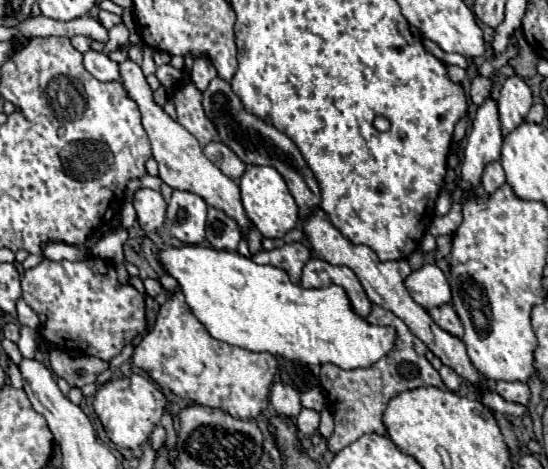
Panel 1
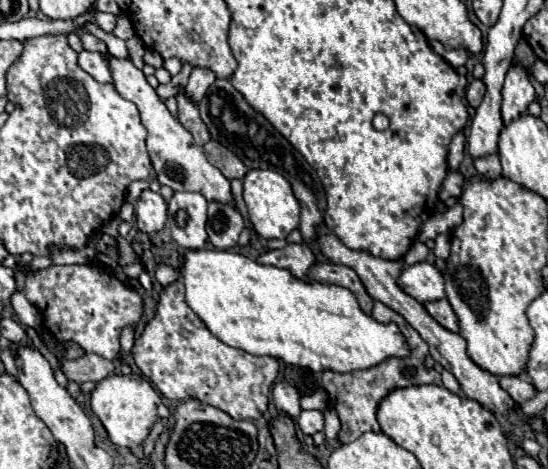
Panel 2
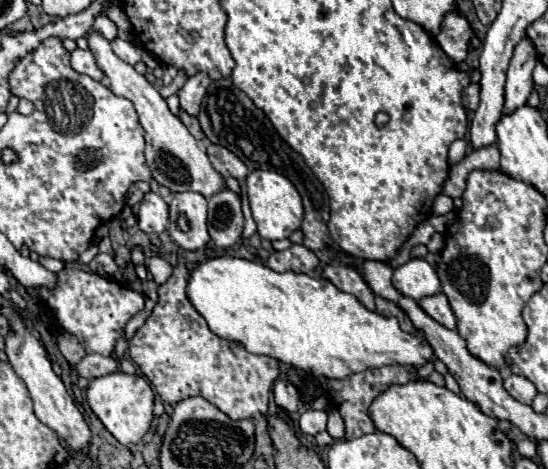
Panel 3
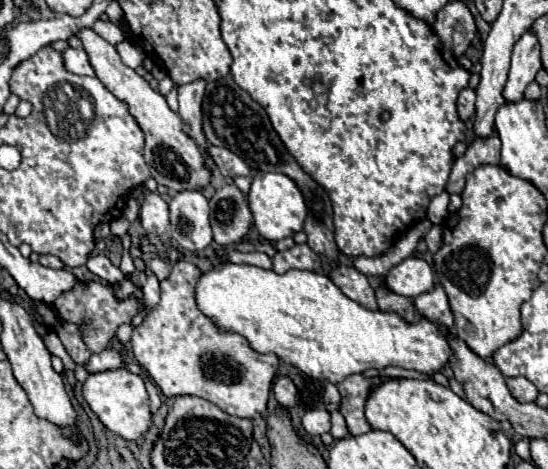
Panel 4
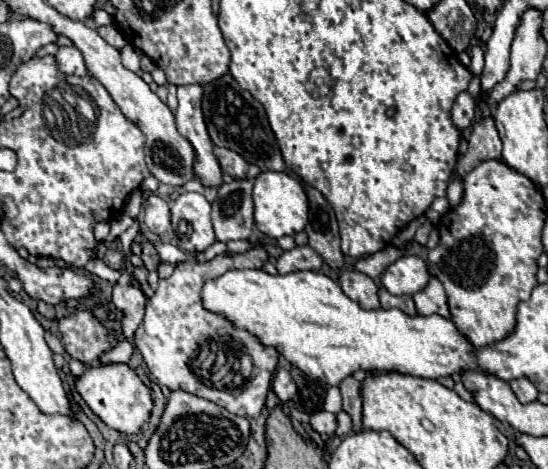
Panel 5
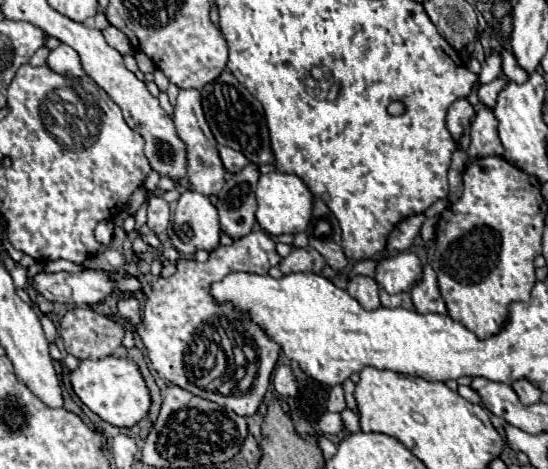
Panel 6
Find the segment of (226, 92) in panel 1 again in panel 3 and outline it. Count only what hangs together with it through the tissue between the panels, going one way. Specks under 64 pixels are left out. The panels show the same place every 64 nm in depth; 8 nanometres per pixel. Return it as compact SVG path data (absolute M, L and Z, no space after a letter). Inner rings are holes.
M230 78L218 80L212 84L212 88L206 92L202 100L202 108L198 114L200 126L210 142L220 144L234 152L250 170L270 170L278 172L282 176L288 176L288 180L294 184L294 188L302 196L304 204L304 220L302 220L302 232L304 232L304 246L310 250L320 250L332 244L332 238L328 236L328 216L330 216L330 204L328 194L320 180L314 176L314 172L306 166L302 156L294 152L282 136L274 130L270 120L248 100L248 96L238 90Z

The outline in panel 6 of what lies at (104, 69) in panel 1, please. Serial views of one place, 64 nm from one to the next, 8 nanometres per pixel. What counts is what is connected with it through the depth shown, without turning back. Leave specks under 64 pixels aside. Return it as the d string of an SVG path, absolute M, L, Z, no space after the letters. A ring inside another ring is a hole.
M60 44L56 50L52 50L46 62L48 62L48 66L50 66L54 72L58 72L58 74L62 74L62 76L72 76L72 78L84 76L84 70L82 70L78 52L72 50L72 48L66 46L66 44Z

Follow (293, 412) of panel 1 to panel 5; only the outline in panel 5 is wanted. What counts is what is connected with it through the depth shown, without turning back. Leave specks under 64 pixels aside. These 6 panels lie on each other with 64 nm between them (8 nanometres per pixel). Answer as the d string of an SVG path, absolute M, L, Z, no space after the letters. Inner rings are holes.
M278 370L276 376L274 376L274 382L272 382L272 390L276 392L276 396L282 400L282 402L288 402L296 396L296 384L290 376L290 372L286 370Z

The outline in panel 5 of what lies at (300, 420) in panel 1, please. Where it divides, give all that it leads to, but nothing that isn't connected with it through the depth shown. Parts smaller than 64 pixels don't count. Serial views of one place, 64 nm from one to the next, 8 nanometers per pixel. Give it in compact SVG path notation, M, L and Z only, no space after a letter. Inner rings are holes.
M324 410L314 412L314 414L310 416L310 426L312 426L312 430L318 432L318 434L328 434L328 436L332 436L334 430L336 430L336 416L330 414L330 412L324 412Z

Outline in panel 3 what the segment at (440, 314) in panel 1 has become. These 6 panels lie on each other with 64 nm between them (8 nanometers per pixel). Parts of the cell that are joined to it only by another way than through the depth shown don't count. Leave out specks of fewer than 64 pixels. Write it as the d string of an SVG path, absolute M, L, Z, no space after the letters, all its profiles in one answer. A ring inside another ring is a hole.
M444 294L428 296L428 298L420 300L418 304L420 304L420 306L424 308L424 312L426 312L428 316L432 316L438 324L446 326L448 330L456 330L456 318L454 318L454 312L452 312L452 308L450 308L450 304L448 304L448 300L446 300Z

